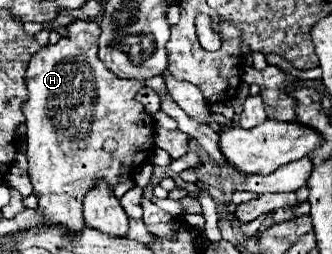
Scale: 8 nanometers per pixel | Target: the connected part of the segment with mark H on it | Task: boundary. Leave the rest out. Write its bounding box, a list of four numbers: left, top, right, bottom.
[23,19,155,235]

